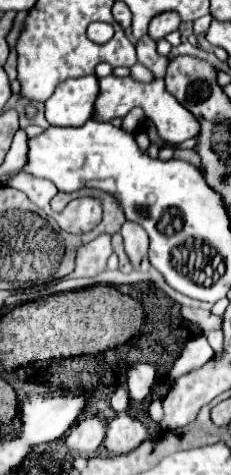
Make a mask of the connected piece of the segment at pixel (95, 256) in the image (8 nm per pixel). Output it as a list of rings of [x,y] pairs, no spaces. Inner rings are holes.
[[[100,235],[88,245],[78,249],[76,255],[76,271],[72,271],[72,277],[96,277],[106,269],[106,261],[112,255],[110,247],[110,237]]]

